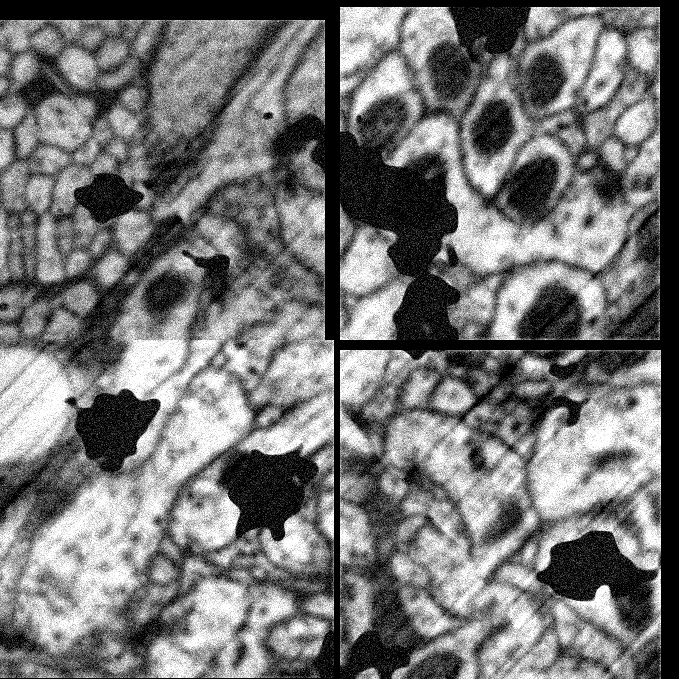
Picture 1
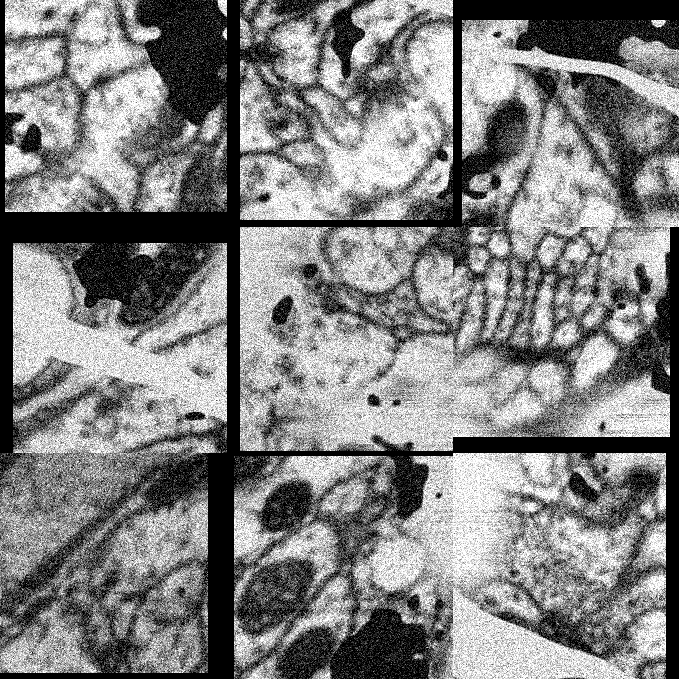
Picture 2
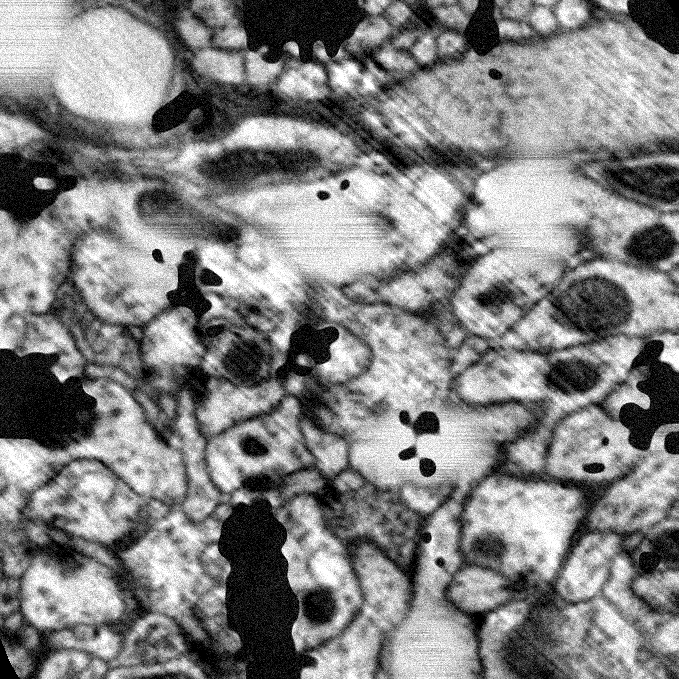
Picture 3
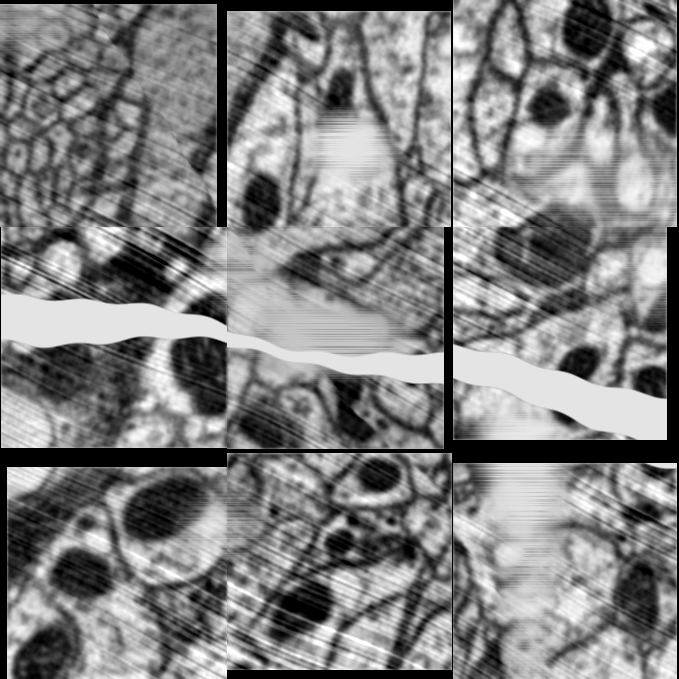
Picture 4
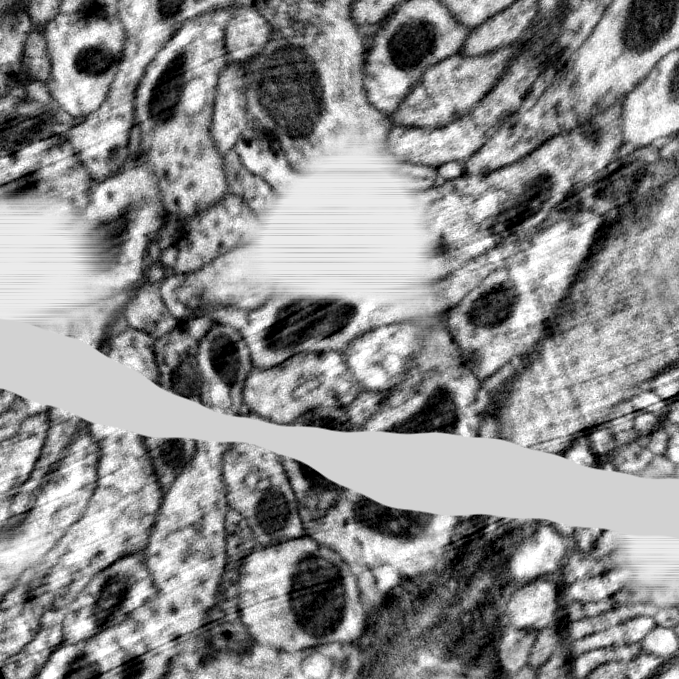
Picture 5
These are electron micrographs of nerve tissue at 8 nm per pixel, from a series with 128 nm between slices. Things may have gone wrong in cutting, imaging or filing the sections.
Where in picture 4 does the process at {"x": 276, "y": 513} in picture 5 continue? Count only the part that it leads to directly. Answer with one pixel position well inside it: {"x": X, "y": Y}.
{"x": 286, "y": 488}

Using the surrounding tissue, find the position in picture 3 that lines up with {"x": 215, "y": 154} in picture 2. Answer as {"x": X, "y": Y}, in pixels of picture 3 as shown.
{"x": 513, "y": 609}

